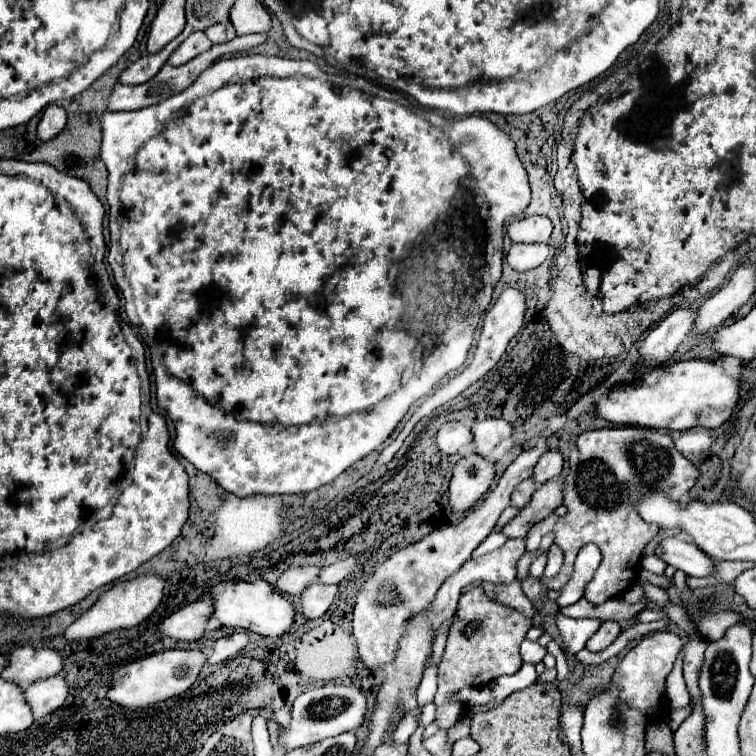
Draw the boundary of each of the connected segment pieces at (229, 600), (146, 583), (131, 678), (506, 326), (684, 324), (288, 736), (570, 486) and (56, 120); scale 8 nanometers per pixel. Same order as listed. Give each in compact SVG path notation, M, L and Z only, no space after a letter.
M240 580L240 582L234 582L232 586L212 588L210 600L214 602L212 618L216 618L222 626L250 630L260 636L280 636L292 626L292 620L294 620L292 604L264 580L256 580L256 584Z
M140 574L134 580L118 582L114 588L106 590L104 594L98 596L94 606L90 606L74 624L70 624L64 632L66 640L90 640L96 636L102 636L112 630L122 630L122 628L132 628L138 626L142 620L146 620L162 602L162 590L164 590L164 580L156 574Z
M166 650L156 652L150 656L134 658L119 666L118 672L112 676L112 686L108 690L108 698L114 704L126 706L126 708L146 708L156 702L168 700L172 696L178 696L186 692L198 678L200 668L206 664L206 656L200 650Z
M506 288L500 298L494 302L494 306L484 314L484 326L482 326L482 334L472 358L472 364L464 370L464 390L474 384L476 380L480 380L498 360L500 356L506 352L508 342L518 334L518 330L522 328L522 320L524 320L524 312L526 312L526 302L522 292L514 290L514 288Z
M676 308L650 330L650 334L644 338L644 342L640 342L638 348L644 366L658 366L672 358L686 334L692 332L696 312L696 308Z
M328 684L322 688L308 690L294 700L294 718L288 726L282 726L278 730L278 744L290 752L320 742L324 738L338 736L342 732L356 730L364 720L364 712L366 712L366 696L358 688Z
M602 428L582 432L576 440L580 462L570 466L564 482L564 506L568 512L558 518L544 518L528 532L528 550L538 550L540 540L546 534L554 534L554 544L564 552L564 564L554 580L542 580L546 588L562 590L572 578L574 560L582 546L596 544L602 552L602 562L592 580L584 588L584 598L592 604L602 604L626 592L640 572L640 556L644 546L658 534L658 526L646 524L634 510L634 502L646 492L662 490L672 500L688 496L698 478L698 470L676 448L668 434L650 428Z
M50 104L38 122L38 138L40 140L54 138L64 128L64 124L66 124L66 110L58 104Z

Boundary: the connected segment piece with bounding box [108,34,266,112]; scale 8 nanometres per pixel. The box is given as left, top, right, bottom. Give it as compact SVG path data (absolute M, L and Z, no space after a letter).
M248 34L248 36L236 36L234 40L230 40L230 42L224 42L224 44L214 44L208 52L204 52L204 54L200 54L200 56L196 56L196 58L192 58L190 62L186 62L186 64L182 64L182 66L178 66L178 68L174 68L174 66L162 66L162 70L150 80L150 82L144 82L144 84L138 84L138 86L124 86L124 84L116 84L114 86L114 90L112 90L112 94L110 94L110 98L108 98L108 110L110 112L118 112L118 110L140 110L140 108L146 108L146 106L152 106L152 104L158 104L158 102L162 102L164 98L168 98L168 96L172 96L172 94L178 94L178 92L182 92L184 88L188 88L194 80L196 80L196 76L202 72L202 70L206 70L216 58L220 58L220 56L224 56L224 54L230 54L230 52L242 52L242 50L250 50L250 48L254 48L254 46L258 46L258 44L262 44L266 40L266 34Z

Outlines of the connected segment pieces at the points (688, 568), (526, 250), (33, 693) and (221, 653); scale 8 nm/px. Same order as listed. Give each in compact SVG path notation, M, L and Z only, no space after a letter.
M666 536L658 542L654 554L662 558L668 566L682 570L688 576L708 576L714 574L714 560L708 558L698 546L682 538Z
M512 244L508 254L506 254L506 260L508 264L518 270L518 272L524 272L524 270L532 270L532 268L538 268L548 256L548 244Z
M60 672L54 678L44 678L42 682L34 682L26 688L24 692L26 700L30 702L34 710L34 718L42 718L48 712L54 712L60 708L68 696L68 684L66 684L66 674Z
M234 632L230 636L224 636L214 642L214 646L208 652L208 664L218 664L224 662L226 658L234 656L238 650L242 650L248 644L246 632Z

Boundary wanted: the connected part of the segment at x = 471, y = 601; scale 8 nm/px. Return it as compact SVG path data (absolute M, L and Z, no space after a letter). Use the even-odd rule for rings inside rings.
M476 586L460 596L458 612L454 616L444 658L438 668L438 692L434 696L436 722L440 728L450 728L462 716L464 706L450 706L448 694L464 686L486 686L502 674L514 674L522 666L520 642L532 628L532 620L518 610L504 606L486 596L482 586Z

